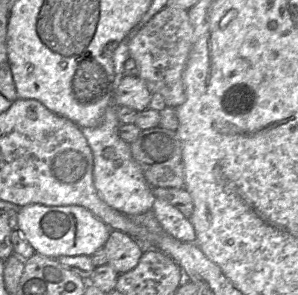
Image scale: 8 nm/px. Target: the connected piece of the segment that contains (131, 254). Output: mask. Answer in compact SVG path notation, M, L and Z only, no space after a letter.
M111 230L104 244L109 264L118 274L133 269L143 253L142 245L119 230Z

